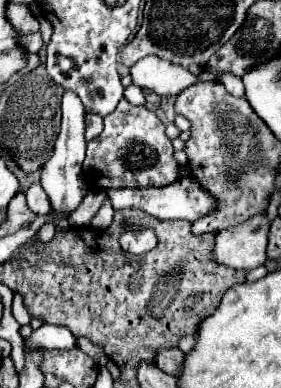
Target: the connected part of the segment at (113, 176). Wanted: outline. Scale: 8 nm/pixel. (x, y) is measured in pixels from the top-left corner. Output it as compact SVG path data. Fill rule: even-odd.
M122 98L112 114L104 118L104 130L88 142L84 158L84 177L101 190L168 186L178 180L178 162L172 158L172 142L164 134L164 124L146 106L134 106Z

